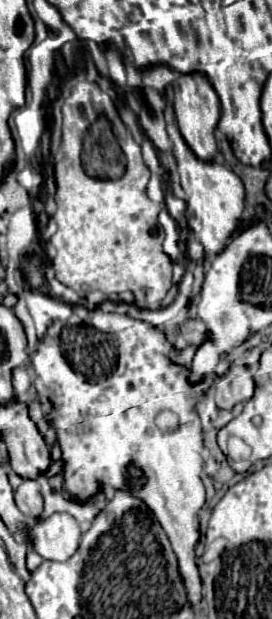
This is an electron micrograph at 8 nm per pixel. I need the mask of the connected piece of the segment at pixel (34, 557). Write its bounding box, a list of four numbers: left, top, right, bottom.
[26,539,44,572]

